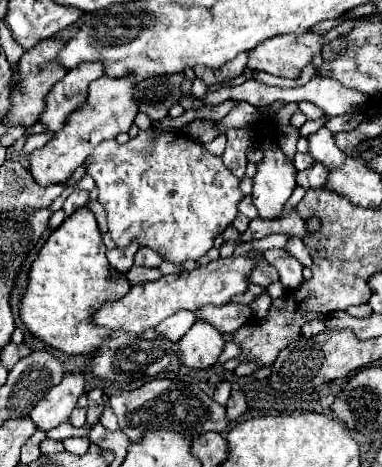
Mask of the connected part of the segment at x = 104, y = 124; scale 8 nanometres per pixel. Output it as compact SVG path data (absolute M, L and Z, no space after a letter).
M104 75L92 81L88 87L86 103L66 119L64 127L58 133L54 133L54 137L46 143L46 147L30 153L28 163L36 183L42 187L52 183L66 183L72 177L72 173L80 165L84 165L86 157L92 153L92 149L98 143L106 139L114 139L120 133L126 133L132 127L134 117L138 115L138 105L132 97L132 91L134 91L134 83L128 77L110 79Z

